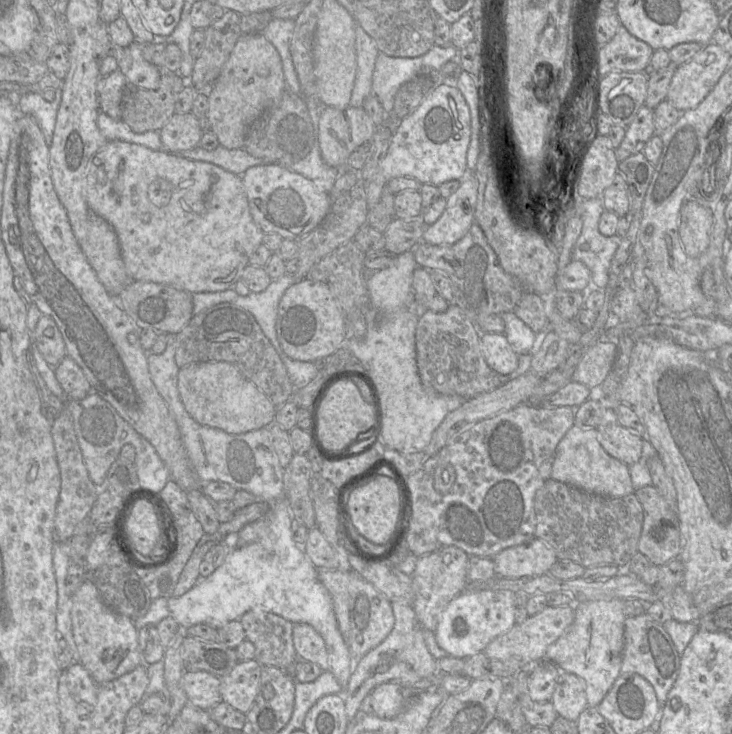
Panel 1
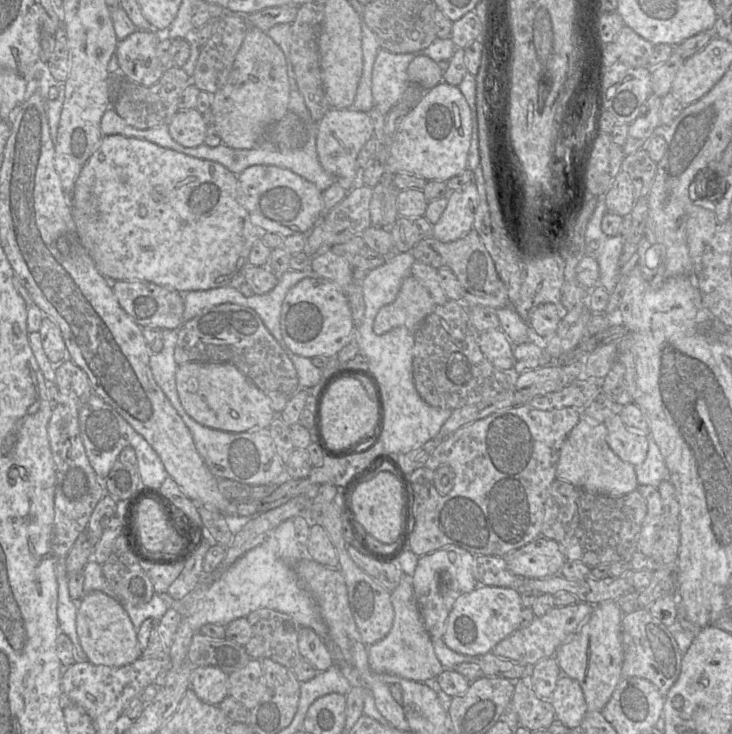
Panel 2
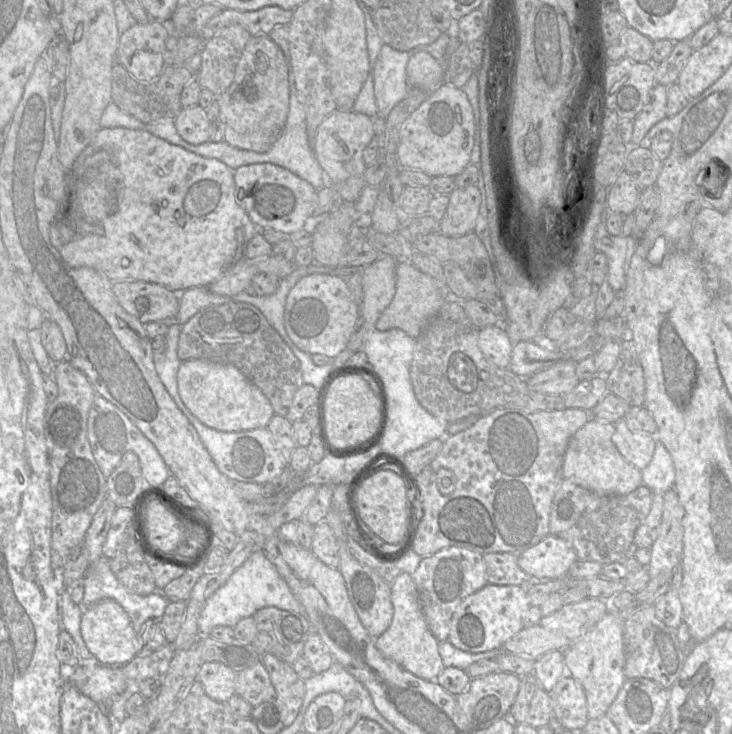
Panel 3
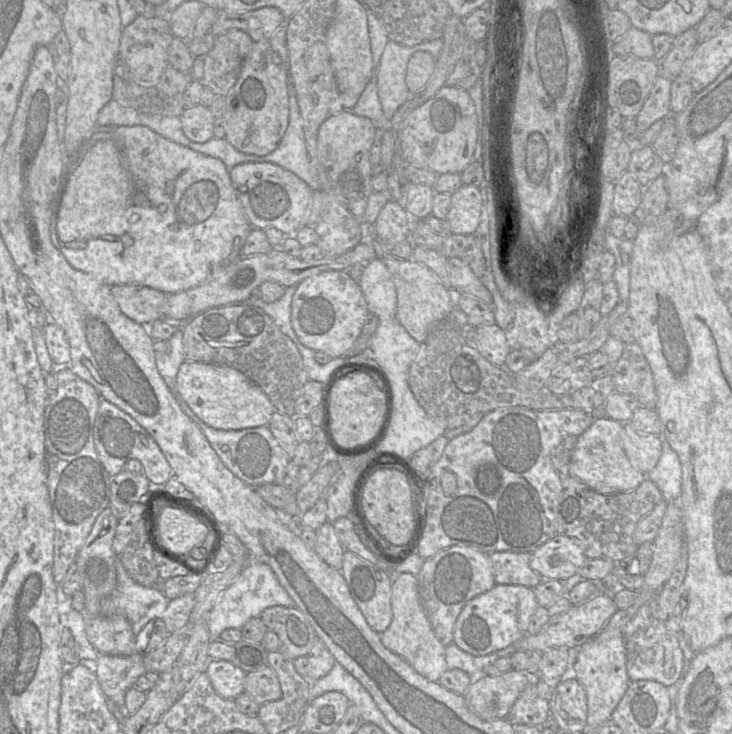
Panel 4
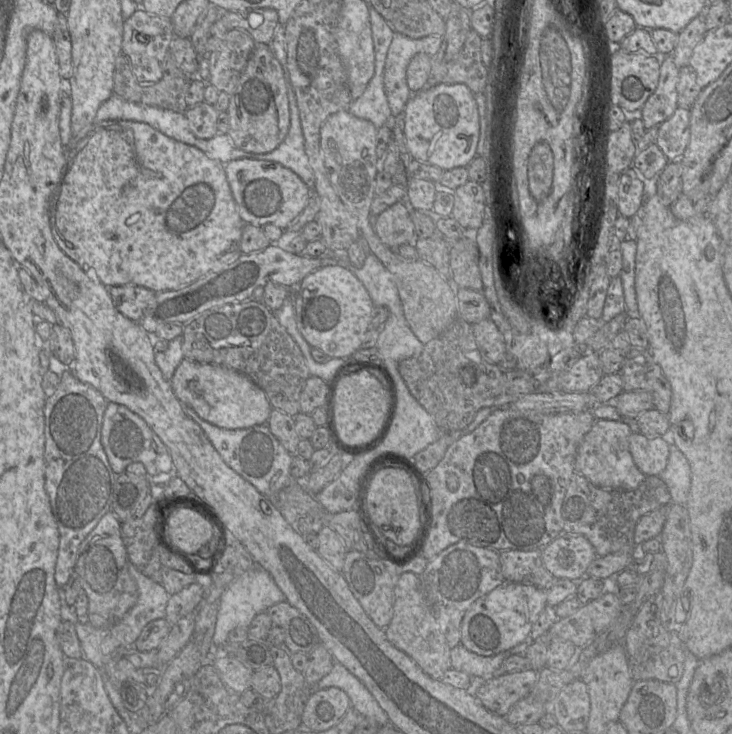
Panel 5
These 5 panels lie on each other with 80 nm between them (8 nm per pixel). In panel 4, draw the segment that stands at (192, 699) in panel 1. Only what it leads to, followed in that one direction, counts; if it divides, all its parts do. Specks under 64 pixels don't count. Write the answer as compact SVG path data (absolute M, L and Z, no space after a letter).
M209 660L206 670L216 693L224 699L235 699L245 689L246 672L225 660Z

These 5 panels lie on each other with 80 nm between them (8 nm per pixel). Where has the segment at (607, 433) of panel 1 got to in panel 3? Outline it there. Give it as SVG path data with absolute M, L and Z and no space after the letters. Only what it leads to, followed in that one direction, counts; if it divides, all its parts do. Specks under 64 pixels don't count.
M624 419L614 425L612 441L620 454L637 469L644 469L652 460L656 447L655 436L631 430Z

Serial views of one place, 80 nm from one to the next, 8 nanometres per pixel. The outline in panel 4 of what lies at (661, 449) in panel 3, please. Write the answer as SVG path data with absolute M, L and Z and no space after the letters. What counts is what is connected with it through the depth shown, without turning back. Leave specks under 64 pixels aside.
M662 442L662 454L656 466L646 474L646 477L656 484L663 495L664 501L679 503L682 466L679 456L669 443Z

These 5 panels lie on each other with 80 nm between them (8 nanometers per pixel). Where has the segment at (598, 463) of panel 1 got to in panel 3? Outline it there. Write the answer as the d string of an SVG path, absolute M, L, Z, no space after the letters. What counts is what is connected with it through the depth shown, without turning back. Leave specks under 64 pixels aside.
M590 417L569 440L562 467L564 479L598 495L626 495L641 486L641 470L620 454L612 441L614 432L614 423Z

